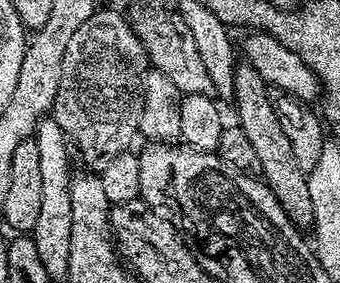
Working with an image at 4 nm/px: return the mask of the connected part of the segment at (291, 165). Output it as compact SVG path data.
M242 62L235 67L232 107L238 111L237 127L244 130L244 135L252 145L252 151L256 153L256 158L260 158L261 179L272 190L272 194L276 194L276 202L280 202L284 214L288 214L288 218L299 230L306 230L314 222L312 198L308 195L307 173L300 170L295 156L292 155L292 146L280 127L280 118L276 118L276 110L270 101L271 95L271 89L264 82L264 78L260 78L260 74L256 74L250 64Z

